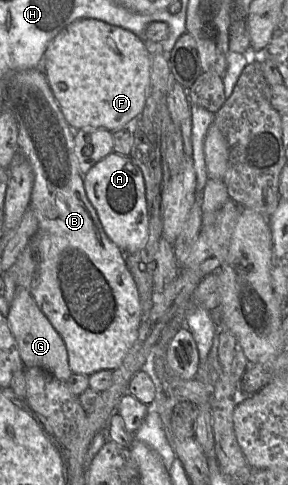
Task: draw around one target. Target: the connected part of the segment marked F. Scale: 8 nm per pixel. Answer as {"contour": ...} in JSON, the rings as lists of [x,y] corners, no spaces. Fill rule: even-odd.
{"contour":[[[82,19],[65,27],[47,46],[41,68],[67,123],[74,129],[95,127],[111,132],[133,123],[141,116],[150,82],[152,55],[133,32],[96,19]]]}

